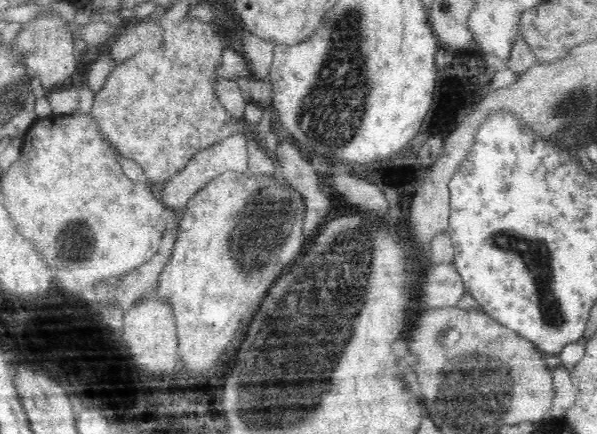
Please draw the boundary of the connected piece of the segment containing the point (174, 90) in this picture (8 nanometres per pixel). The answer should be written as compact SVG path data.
M183 18L171 31L164 33L164 39L165 45L156 46L157 51L141 51L133 59L117 66L102 90L95 95L90 111L99 122L103 135L119 149L119 153L137 161L145 169L151 179L151 193L157 198L166 180L181 171L197 151L233 134L233 129L225 129L231 117L211 91L215 65L224 51L221 39L211 25Z

